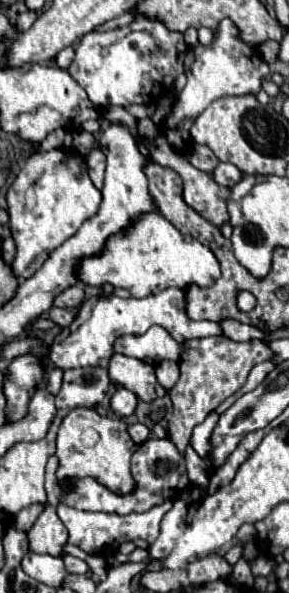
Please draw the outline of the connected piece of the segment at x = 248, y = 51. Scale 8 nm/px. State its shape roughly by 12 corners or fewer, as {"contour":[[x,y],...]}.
{"contour":[[223,18],[185,60],[187,84],[165,130],[173,150],[213,100],[257,94],[271,72]]}

